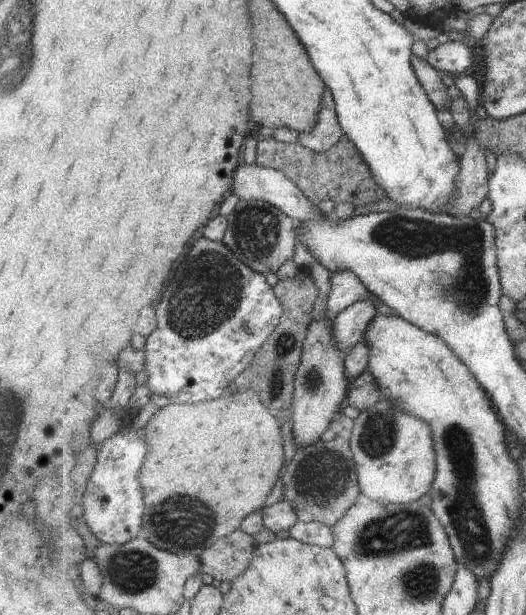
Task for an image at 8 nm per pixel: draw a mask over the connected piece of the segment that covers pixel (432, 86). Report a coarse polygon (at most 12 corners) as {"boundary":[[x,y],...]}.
{"boundary":[[413,55],[413,68],[436,108],[450,110],[442,73]]}

